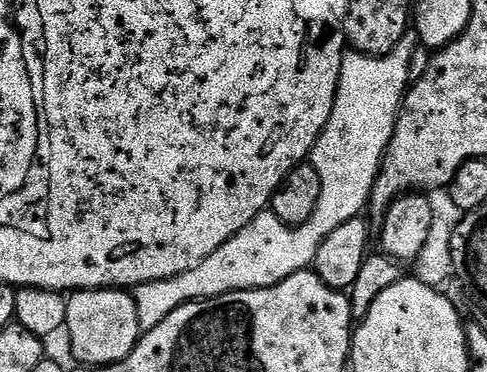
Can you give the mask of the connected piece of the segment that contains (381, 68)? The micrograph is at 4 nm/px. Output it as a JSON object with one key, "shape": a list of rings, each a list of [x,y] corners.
{"shape":[[[407,30],[404,38],[387,56],[366,56],[362,52],[347,51],[342,57],[332,118],[328,118],[320,138],[314,143],[312,163],[316,174],[320,174],[322,189],[320,202],[316,202],[316,210],[312,210],[312,218],[298,228],[288,228],[275,218],[273,211],[261,212],[255,220],[248,222],[248,226],[244,226],[244,230],[228,238],[216,254],[208,254],[200,266],[167,280],[137,285],[132,295],[139,311],[142,332],[164,322],[164,318],[182,304],[217,300],[230,292],[271,288],[292,274],[307,271],[328,234],[349,220],[359,219],[367,211],[372,186],[392,142],[402,98],[410,84],[409,60],[419,44],[415,33]]]}

